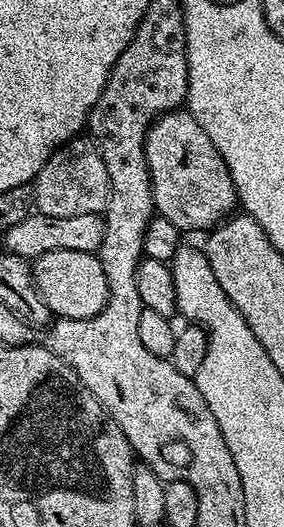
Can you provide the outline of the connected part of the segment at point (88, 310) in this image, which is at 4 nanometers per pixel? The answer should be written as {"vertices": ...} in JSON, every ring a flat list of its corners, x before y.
{"vertices":[[57,249,34,260,35,284,47,302,52,316,61,319,88,319,105,309,109,297,109,285,105,281,105,269,101,269,98,254,73,249]]}

